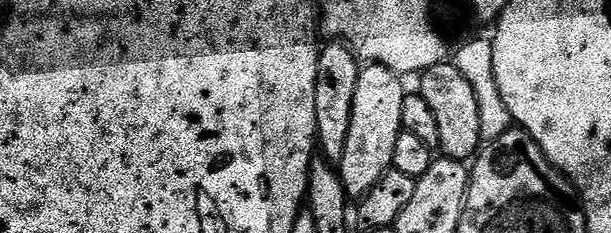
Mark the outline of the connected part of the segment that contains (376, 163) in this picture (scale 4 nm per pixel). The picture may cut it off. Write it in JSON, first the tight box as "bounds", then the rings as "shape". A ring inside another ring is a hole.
{"bounds":[339,63,407,201],"shape":[[[378,63],[362,66],[359,85],[355,85],[355,105],[351,105],[351,129],[347,133],[347,149],[339,164],[341,180],[350,200],[360,201],[392,168],[395,141],[403,130],[403,101],[407,94],[402,76]]]}

